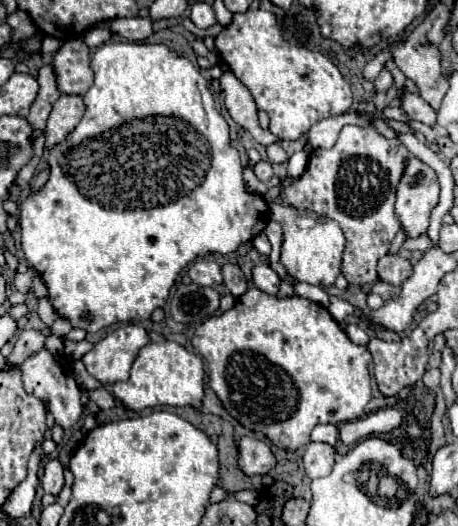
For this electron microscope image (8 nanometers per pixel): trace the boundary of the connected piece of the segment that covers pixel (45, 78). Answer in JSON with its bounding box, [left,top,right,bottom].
[27,66,61,140]

